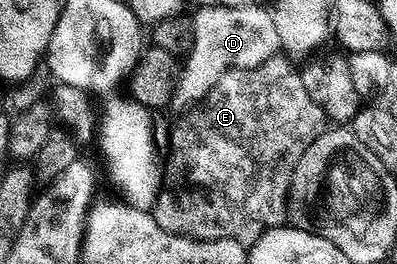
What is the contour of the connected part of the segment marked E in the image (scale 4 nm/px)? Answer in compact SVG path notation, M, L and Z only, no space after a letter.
M278 52L272 54L267 60L263 60L263 64L255 68L223 72L223 76L219 76L219 80L215 80L213 87L201 97L201 101L194 102L182 113L185 115L174 124L173 131L169 134L169 159L164 159L161 190L157 193L157 199L151 211L159 228L184 238L198 238L199 240L230 238L251 244L264 230L280 226L286 221L289 184L295 164L299 164L299 156L303 156L303 152L307 152L309 145L327 129L327 119L323 108L319 108L319 104L315 104L311 96L307 96L307 88L303 88L300 73L297 68L293 68L292 64L294 65L284 53Z

